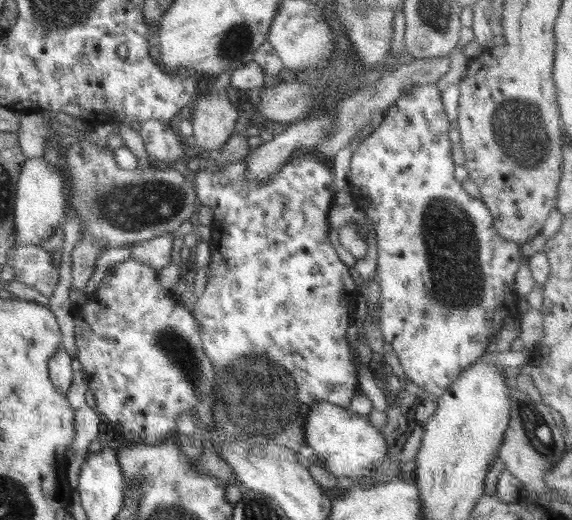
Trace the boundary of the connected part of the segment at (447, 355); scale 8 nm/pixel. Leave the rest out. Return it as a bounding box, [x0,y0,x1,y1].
[349,83,524,397]

